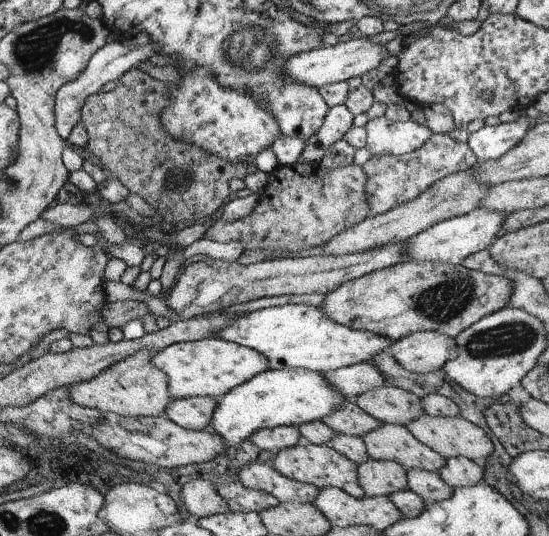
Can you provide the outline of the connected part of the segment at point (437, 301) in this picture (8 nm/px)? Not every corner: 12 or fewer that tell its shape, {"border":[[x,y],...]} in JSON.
{"border":[[409,261],[326,293],[322,313],[394,342],[451,339],[510,278]]}

